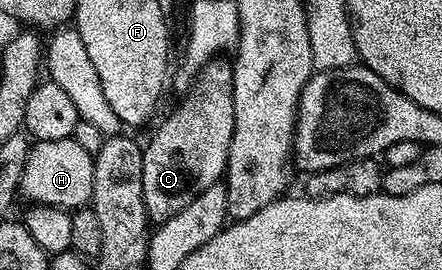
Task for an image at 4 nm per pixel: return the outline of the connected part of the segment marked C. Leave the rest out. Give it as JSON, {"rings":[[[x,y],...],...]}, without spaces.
{"rings":[[[218,57],[200,71],[197,91],[189,94],[177,110],[167,115],[149,143],[144,143],[143,204],[150,223],[160,224],[175,216],[195,196],[218,185],[225,177],[231,136],[235,132],[233,103],[233,64],[228,57]]]}

